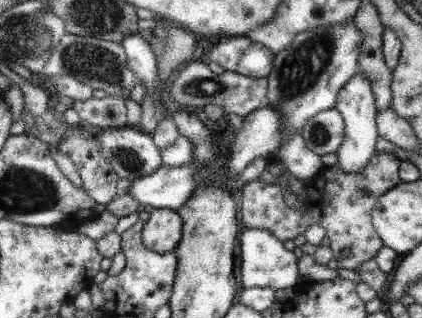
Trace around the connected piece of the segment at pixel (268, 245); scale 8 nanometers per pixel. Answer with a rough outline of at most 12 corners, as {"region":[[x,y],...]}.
{"region":[[243,228],[243,288],[296,287],[297,259],[258,228]]}

